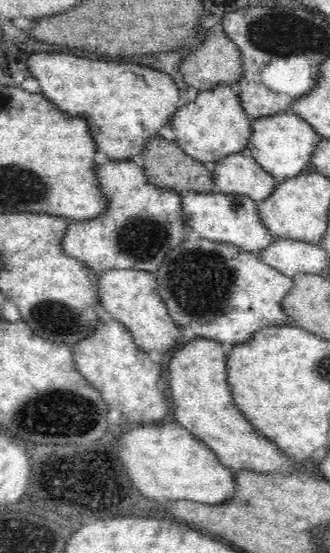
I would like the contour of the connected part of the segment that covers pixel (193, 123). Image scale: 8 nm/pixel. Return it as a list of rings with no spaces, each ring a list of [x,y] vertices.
[[[217,85],[213,90],[198,93],[194,102],[181,104],[170,126],[176,134],[176,143],[191,158],[212,166],[226,156],[235,153],[247,153],[247,143],[252,135],[252,119],[244,111],[236,87]]]

